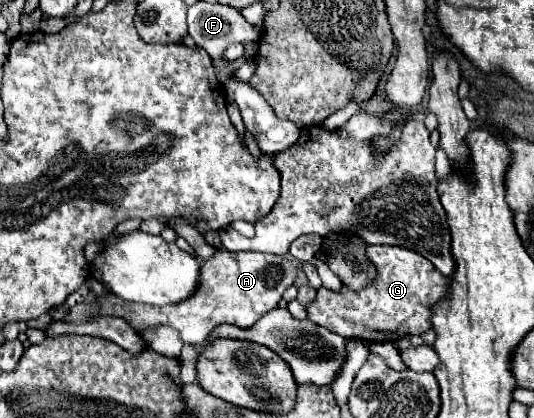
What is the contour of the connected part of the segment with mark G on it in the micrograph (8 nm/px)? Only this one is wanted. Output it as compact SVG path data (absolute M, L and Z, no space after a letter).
M367 245L365 247L367 261L375 267L377 275L371 285L367 285L361 291L353 291L347 285L341 285L339 291L319 287L315 301L307 305L307 319L313 323L321 323L323 327L329 327L329 331L335 331L343 337L357 337L367 343L375 341L395 341L399 335L423 335L427 329L431 329L431 309L435 303L443 301L447 297L449 279L441 275L429 259L423 255L395 245Z

